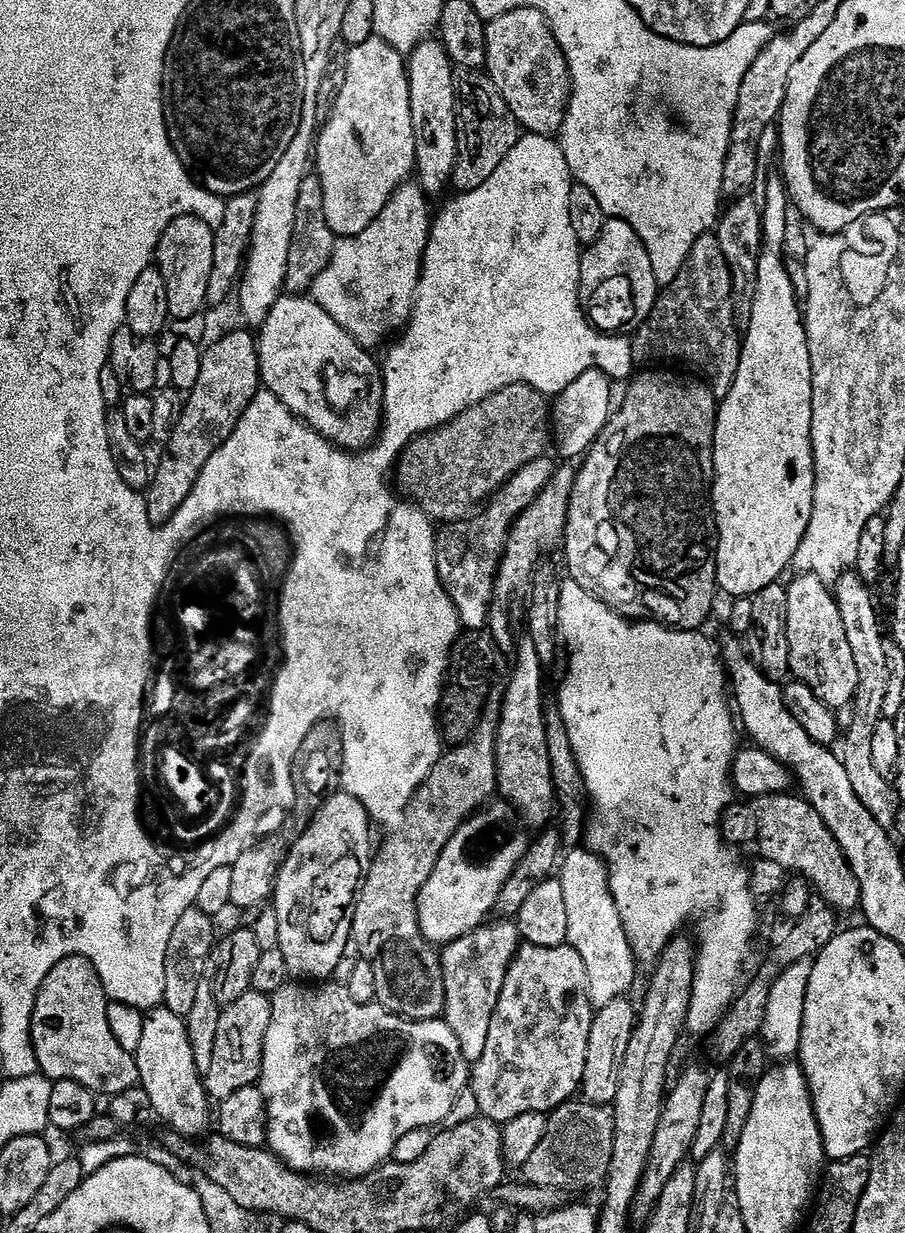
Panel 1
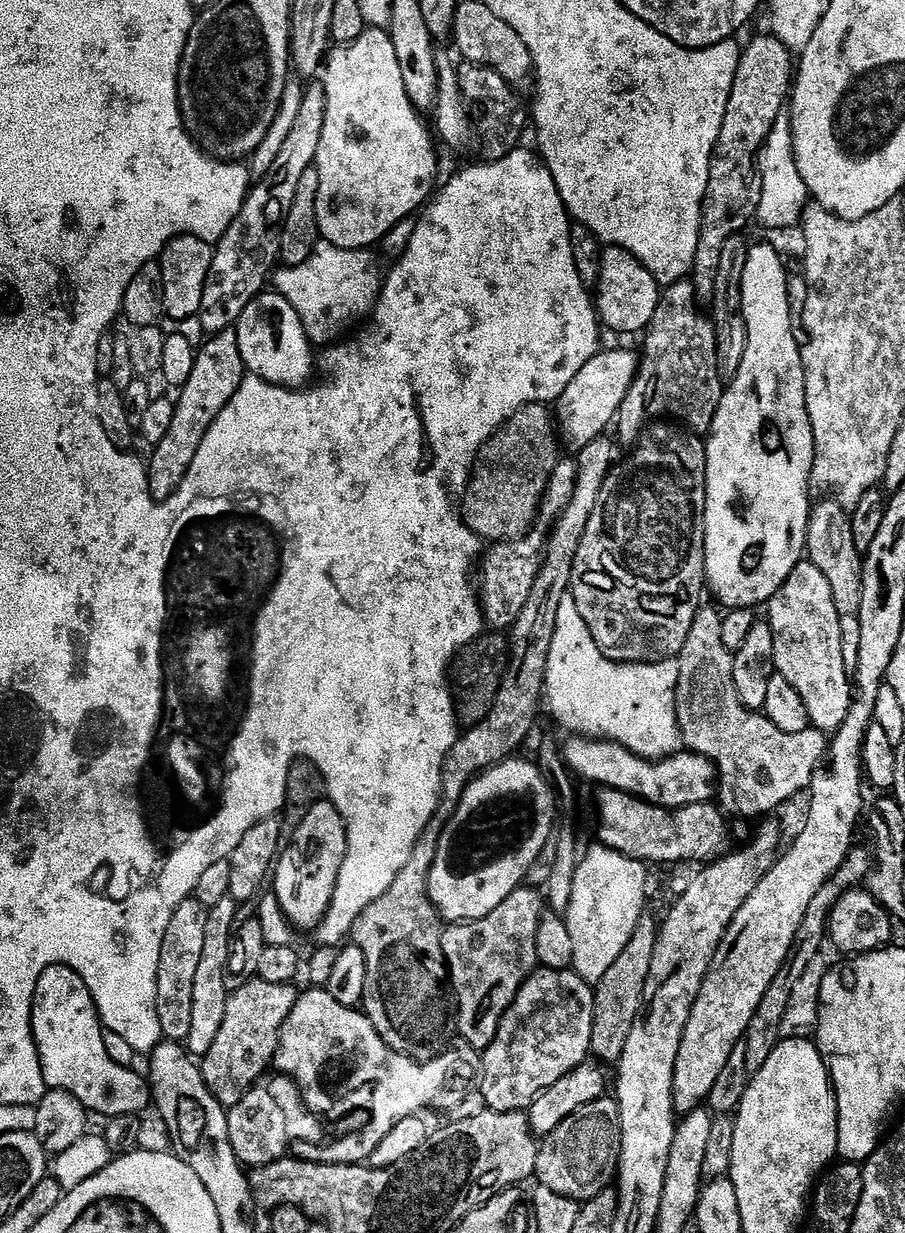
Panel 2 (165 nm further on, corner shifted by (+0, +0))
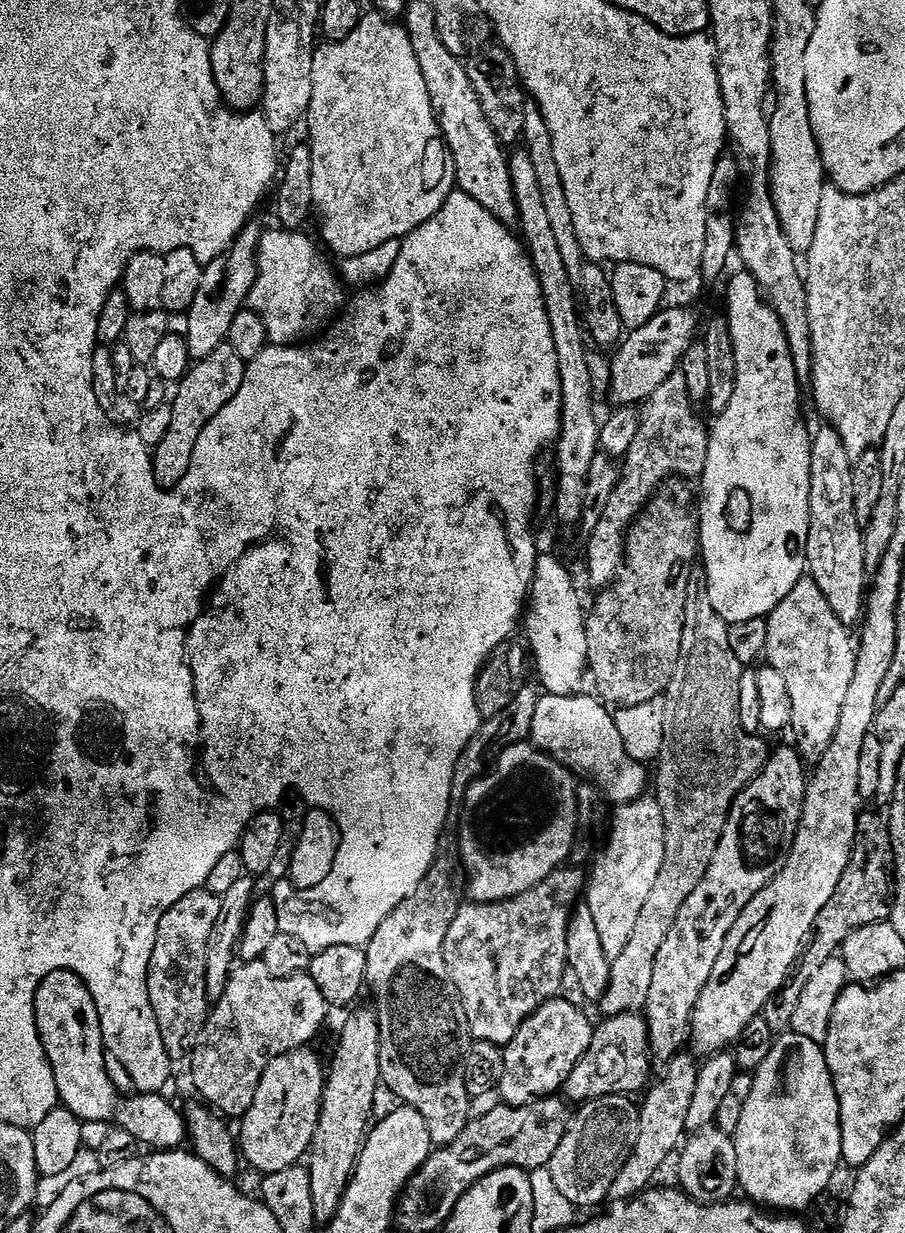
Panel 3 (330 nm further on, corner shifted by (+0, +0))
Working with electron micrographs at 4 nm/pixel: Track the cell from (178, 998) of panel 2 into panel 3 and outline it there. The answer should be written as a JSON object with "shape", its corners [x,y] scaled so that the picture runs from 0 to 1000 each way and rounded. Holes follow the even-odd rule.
{"shape":[[[223,719],[192,732],[175,751],[175,761],[170,764],[164,788],[164,805],[170,816],[170,826],[175,826],[175,835],[179,835],[179,845],[183,845],[183,855],[191,861],[199,861],[202,856],[203,859],[211,857],[230,828],[232,812],[228,801],[228,774],[232,758],[244,743],[244,727]]]}

